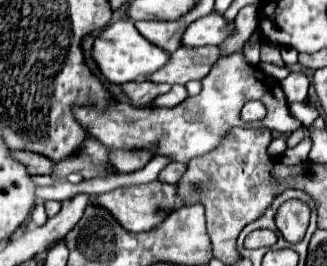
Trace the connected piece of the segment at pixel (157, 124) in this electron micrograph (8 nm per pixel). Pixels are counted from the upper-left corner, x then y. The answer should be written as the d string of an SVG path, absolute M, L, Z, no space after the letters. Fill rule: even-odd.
M242 51L222 57L222 61L218 61L202 79L202 91L196 97L184 99L172 109L132 107L122 99L110 105L104 113L96 113L94 109L76 109L76 117L80 117L80 121L92 129L92 137L102 141L108 149L148 149L154 155L162 155L178 163L188 163L194 157L208 155L234 127L266 127L284 135L290 135L302 127L302 123L290 115L288 101L280 83L274 77L262 73L258 67L250 65ZM248 101L264 103L266 117L260 121L242 121L240 111Z

